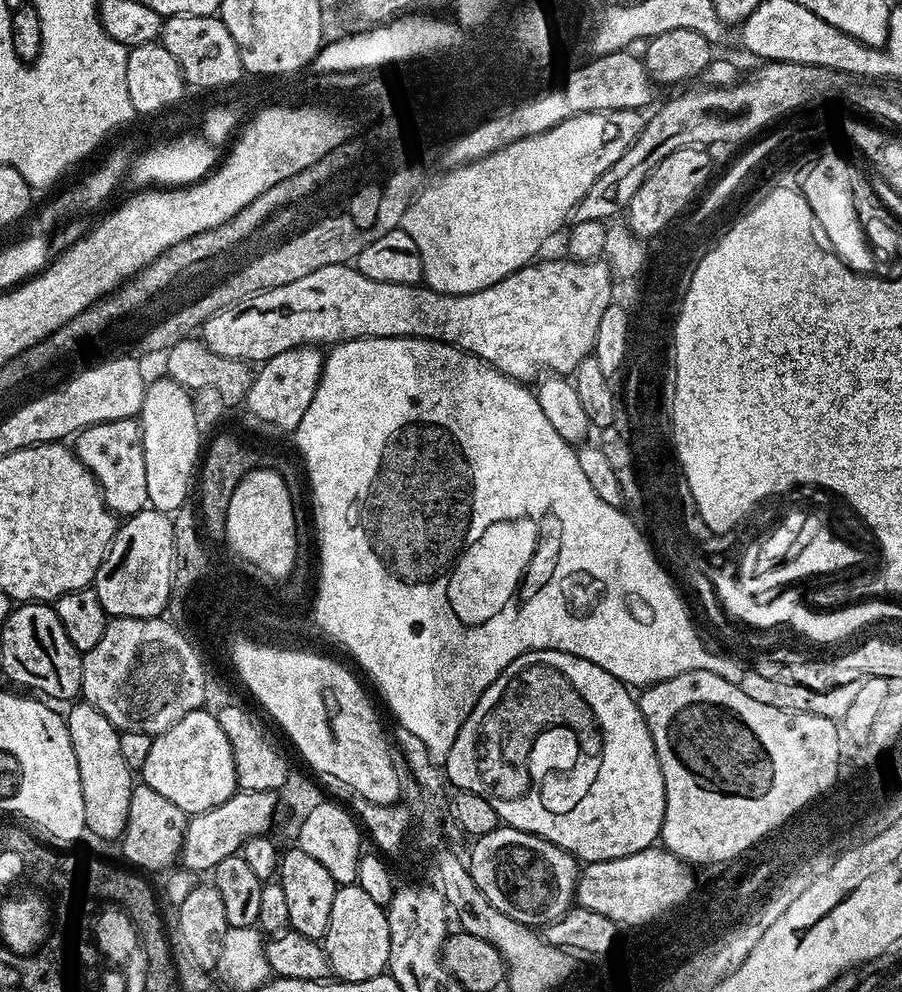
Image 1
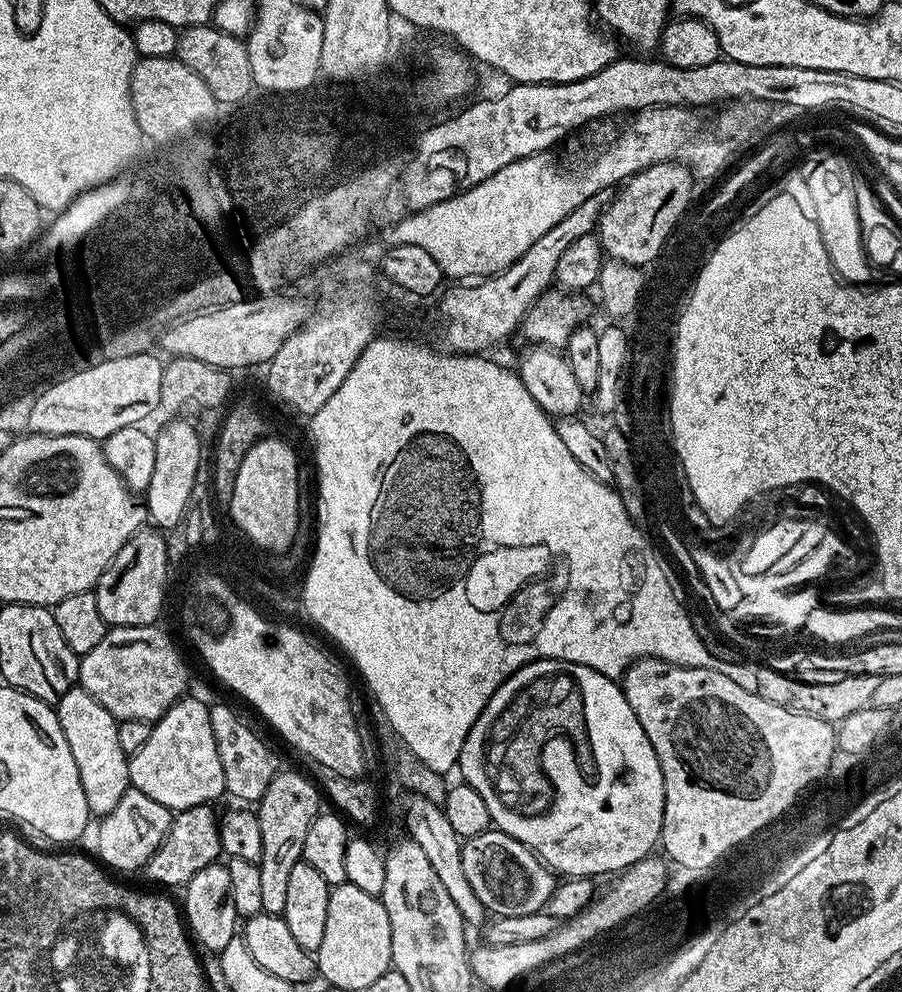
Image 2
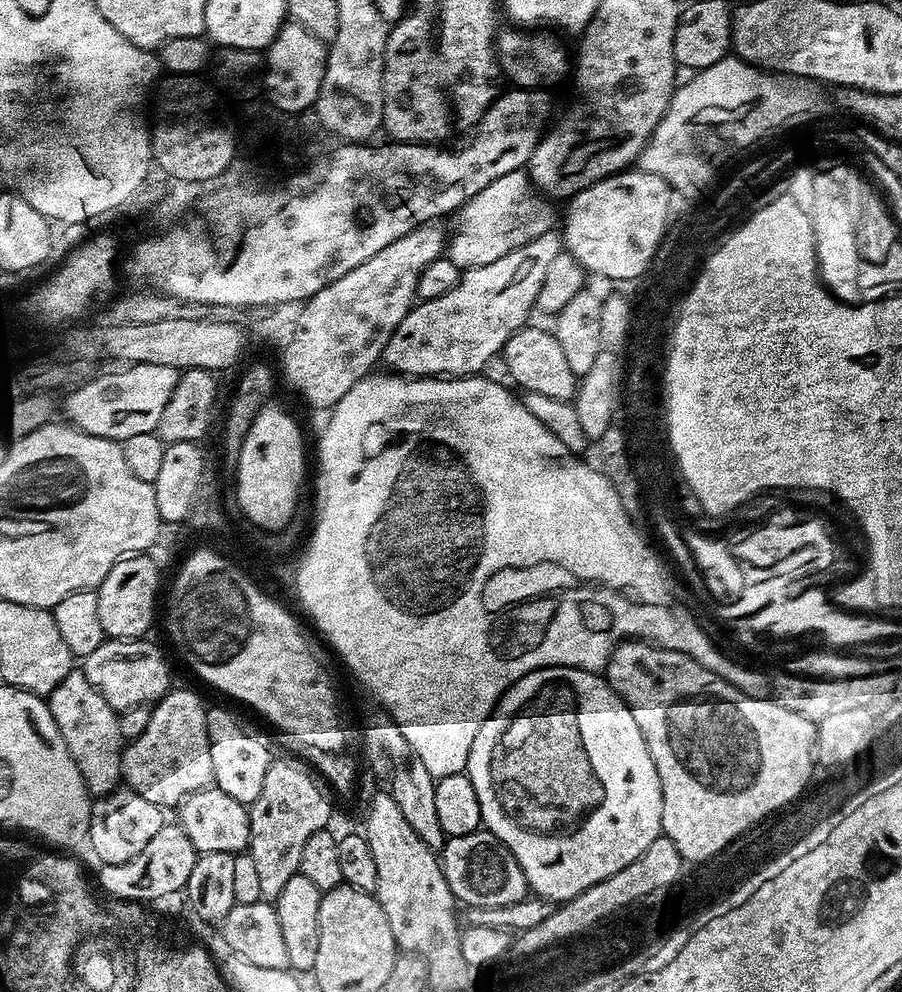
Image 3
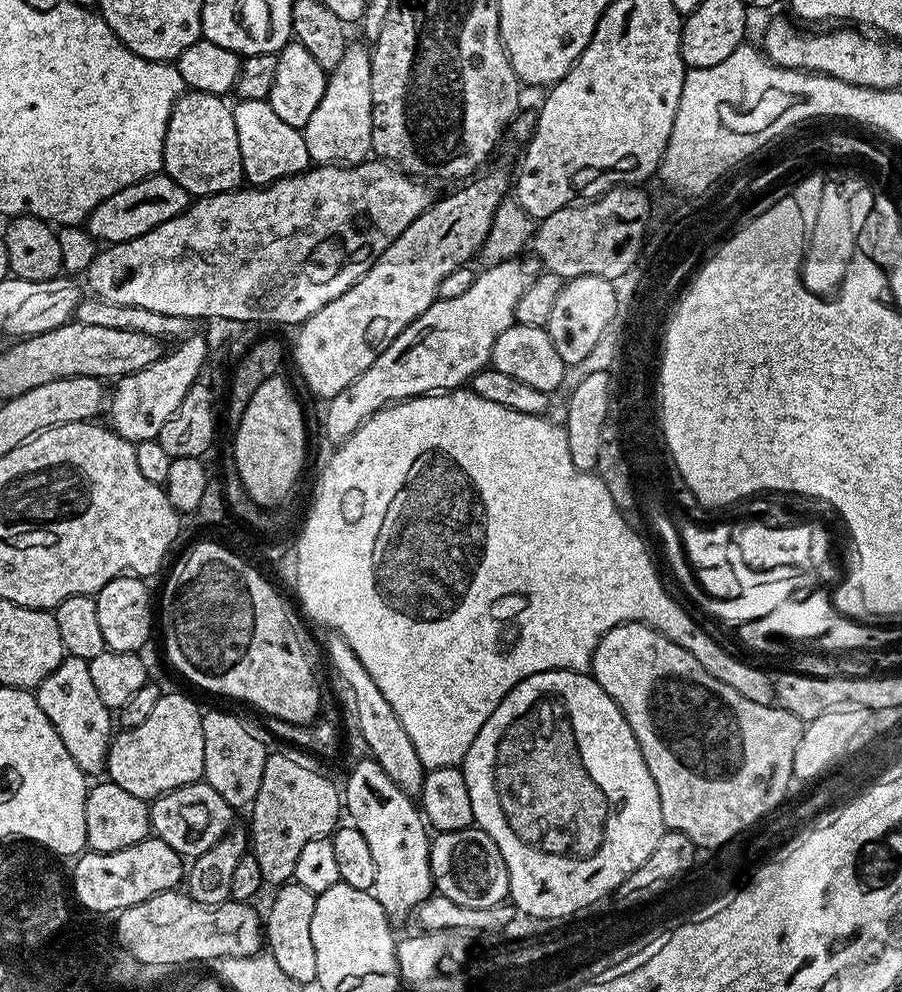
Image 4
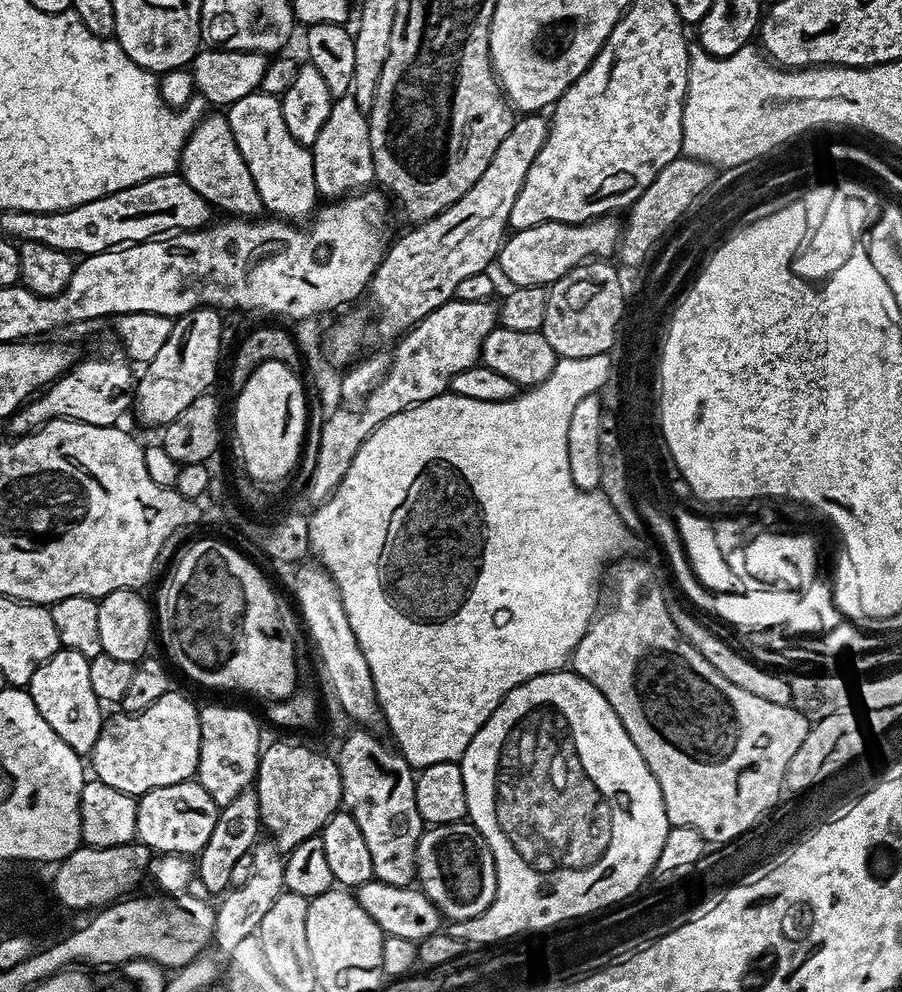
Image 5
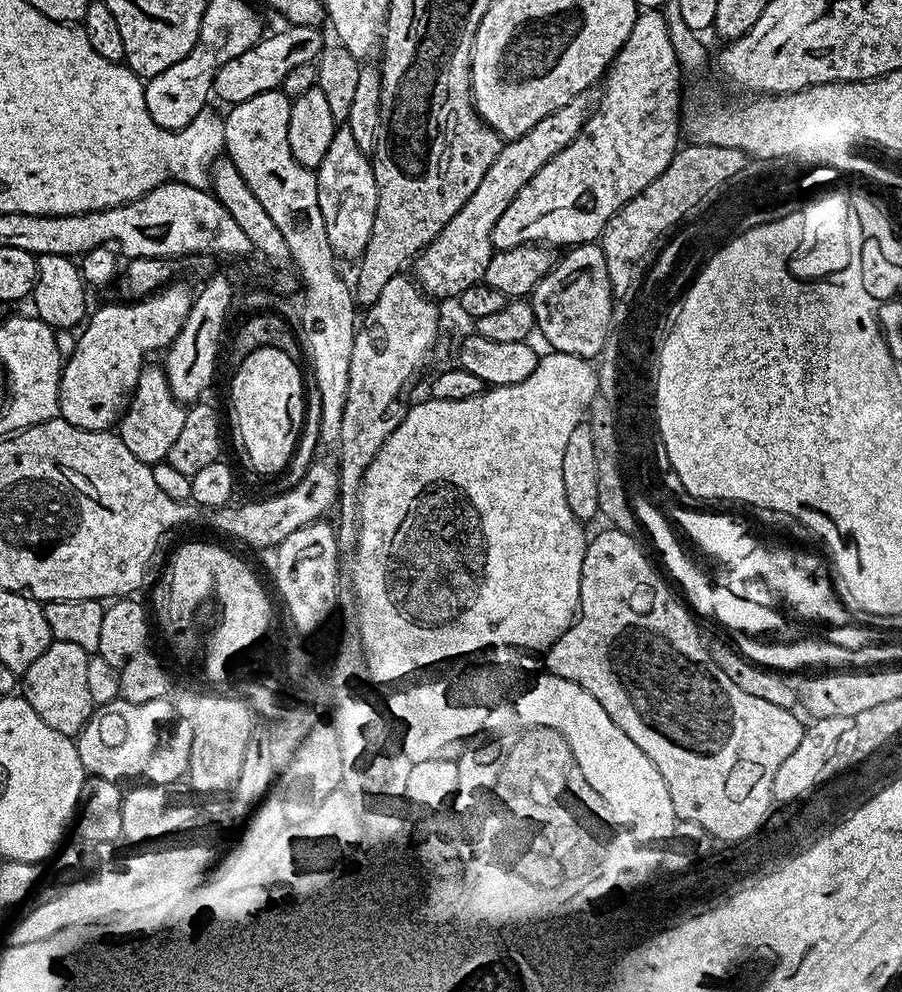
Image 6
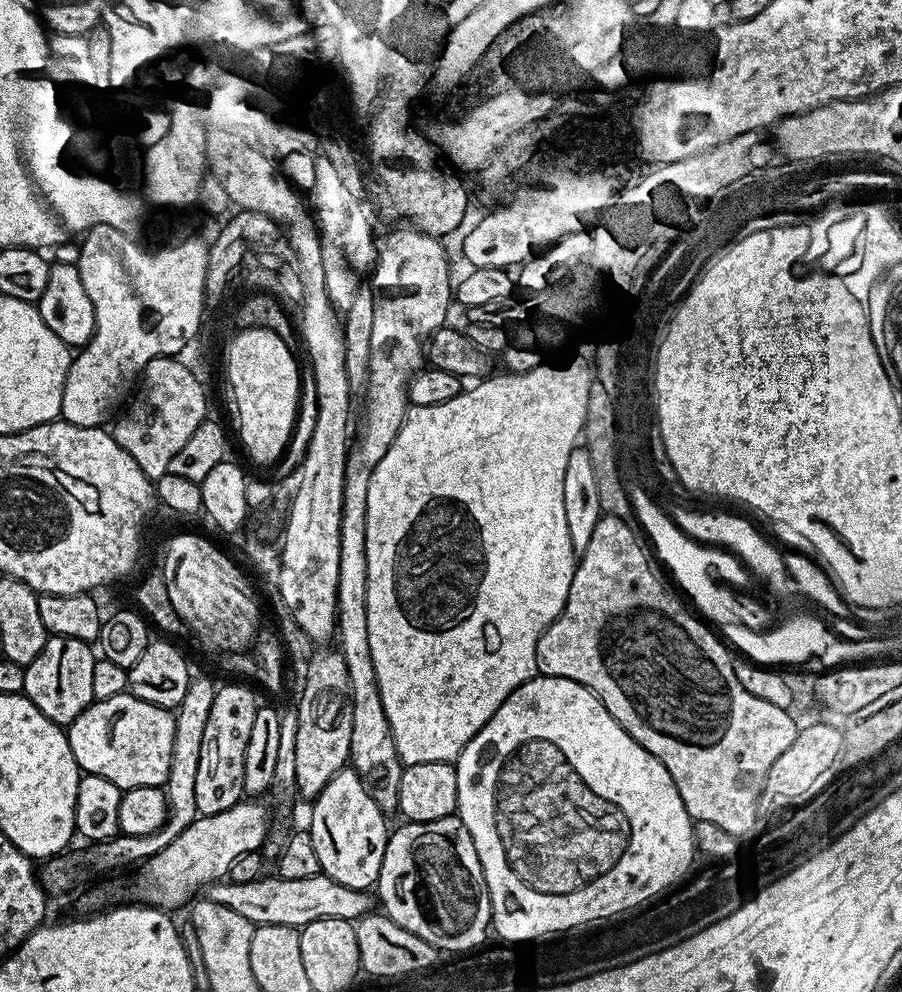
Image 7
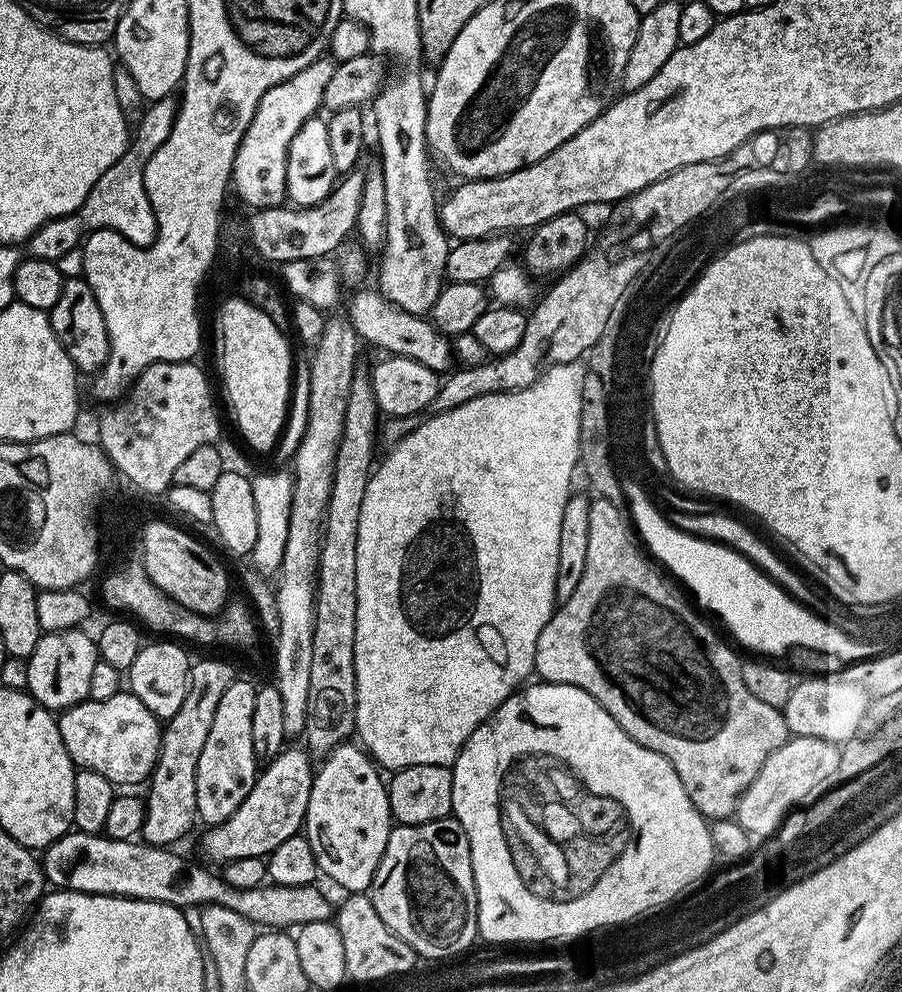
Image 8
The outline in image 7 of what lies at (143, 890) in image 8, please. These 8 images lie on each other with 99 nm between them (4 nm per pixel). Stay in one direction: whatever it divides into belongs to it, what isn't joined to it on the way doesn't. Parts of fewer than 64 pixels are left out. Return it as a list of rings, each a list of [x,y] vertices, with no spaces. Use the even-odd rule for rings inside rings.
[[[264,874],[258,880],[237,884],[209,884],[206,889],[207,899],[230,907],[255,926],[290,926],[301,929],[318,918],[342,918],[355,922],[373,911],[374,896],[371,891],[342,886],[342,882],[334,882],[334,878],[329,876],[321,874],[310,878],[282,878],[278,874],[271,875]]]

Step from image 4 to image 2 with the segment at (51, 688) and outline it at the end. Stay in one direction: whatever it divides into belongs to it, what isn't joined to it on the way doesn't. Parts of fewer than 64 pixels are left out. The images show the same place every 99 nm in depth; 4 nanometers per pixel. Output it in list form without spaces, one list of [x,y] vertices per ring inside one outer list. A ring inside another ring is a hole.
[[[72,688],[56,701],[56,717],[62,726],[62,734],[74,754],[74,766],[78,766],[78,778],[86,794],[88,811],[93,817],[105,816],[122,799],[122,794],[130,787],[128,778],[129,757],[118,746],[118,722],[96,701],[86,689]]]

